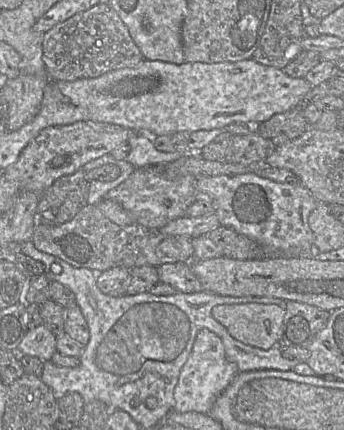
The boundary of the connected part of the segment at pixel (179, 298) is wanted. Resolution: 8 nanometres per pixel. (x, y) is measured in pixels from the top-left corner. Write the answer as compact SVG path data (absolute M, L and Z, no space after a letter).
M32 241L22 243L18 252L42 262L45 267L44 274L50 281L59 282L72 290L76 297L76 304L81 309L89 327L90 339L83 348L78 366L73 368L62 367L53 364L51 361L43 361L41 380L52 389L56 399L69 392L77 392L82 396L84 404L99 400L105 403L110 411L123 410L129 414L129 409L132 408L132 399L139 399L141 404L146 402L149 394L156 397L160 390L170 390L172 382L175 386L177 385L180 372L191 354L196 335L204 328L212 331L221 339L227 359L237 365L239 372L293 371L295 364L282 356L279 341L277 345L268 350L244 344L233 338L227 329L212 316L212 309L222 304L261 303L276 304L284 308L287 302L285 300L267 296L222 296L204 291L190 294L176 293L170 296L156 296L150 292L144 292L137 295L126 294L120 297L112 297L102 293L97 286L97 278L101 271L73 267L59 257L38 250Z

